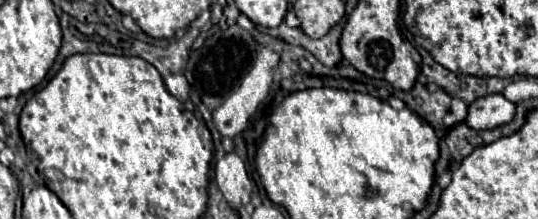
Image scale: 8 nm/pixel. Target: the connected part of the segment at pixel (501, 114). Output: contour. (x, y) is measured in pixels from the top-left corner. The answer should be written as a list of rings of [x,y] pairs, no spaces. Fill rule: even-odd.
[[[491,94],[477,98],[467,108],[465,124],[473,130],[487,130],[497,128],[501,124],[511,122],[515,116],[515,104],[509,102],[503,94]]]

